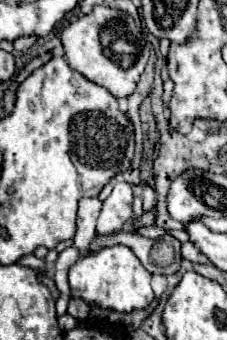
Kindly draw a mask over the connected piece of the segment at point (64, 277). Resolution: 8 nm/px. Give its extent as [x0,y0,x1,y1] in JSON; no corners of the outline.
[54,247,80,315]

